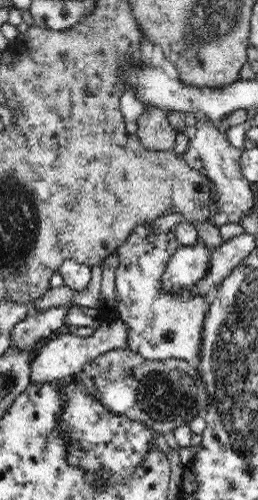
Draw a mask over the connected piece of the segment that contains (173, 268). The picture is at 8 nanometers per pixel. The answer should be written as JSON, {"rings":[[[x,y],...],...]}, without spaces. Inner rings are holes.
{"rings":[[[201,242],[180,246],[168,259],[162,273],[162,286],[166,292],[192,287],[206,277],[211,251]]]}

